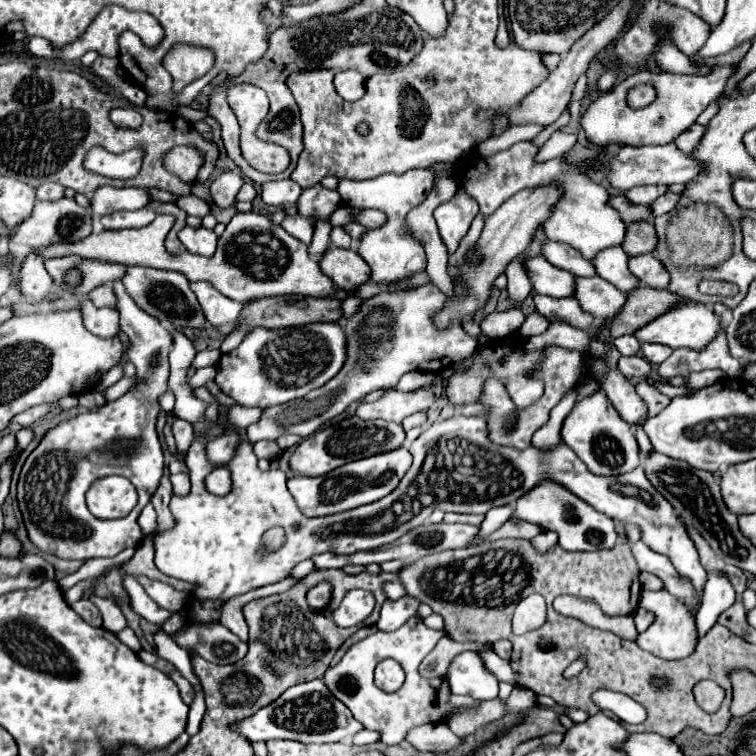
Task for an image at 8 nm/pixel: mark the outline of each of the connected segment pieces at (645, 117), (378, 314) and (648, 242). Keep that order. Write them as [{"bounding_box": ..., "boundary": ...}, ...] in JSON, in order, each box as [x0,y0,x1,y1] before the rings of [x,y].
[{"bounding_box":[581,66,733,146],"boundary":[[[715,66],[709,76],[687,76],[687,74],[671,74],[671,72],[655,73],[644,69],[633,76],[647,76],[647,82],[653,84],[657,97],[653,104],[645,108],[633,109],[626,102],[629,90],[629,78],[609,92],[599,94],[589,108],[581,116],[581,128],[591,144],[609,146],[609,144],[627,144],[627,146],[643,146],[643,144],[667,144],[673,142],[685,128],[689,128],[699,114],[723,94],[725,82],[733,74],[729,66]]]},{"bounding_box":[247,282,477,442],"boundary":[[[427,282],[417,288],[379,292],[377,296],[363,300],[357,314],[353,314],[343,328],[347,336],[347,360],[341,372],[301,400],[265,408],[261,420],[247,428],[249,442],[277,440],[281,434],[307,438],[327,420],[345,412],[353,402],[361,402],[369,392],[395,386],[403,374],[413,370],[439,372],[457,360],[471,356],[477,350],[477,340],[461,326],[453,324],[449,330],[439,332],[431,322],[431,316],[443,308],[445,298],[447,296],[437,286]]]},{"bounding_box":[621,220,657,256],"boundary":[[[651,220],[627,224],[625,244],[621,244],[621,248],[629,256],[653,252],[655,250],[655,244],[657,244],[657,236],[655,236],[655,228],[653,228],[653,222]]]}]

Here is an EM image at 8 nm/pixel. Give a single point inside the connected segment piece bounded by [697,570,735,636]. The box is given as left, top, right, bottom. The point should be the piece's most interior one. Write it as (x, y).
(719, 594)

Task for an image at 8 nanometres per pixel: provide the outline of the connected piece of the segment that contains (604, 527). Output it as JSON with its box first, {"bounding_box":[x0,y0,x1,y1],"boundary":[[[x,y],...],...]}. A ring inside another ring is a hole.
{"bounding_box":[515,480,617,552],"boundary":[[[541,480],[541,484],[525,492],[525,496],[517,500],[515,516],[521,516],[531,524],[541,524],[545,530],[557,532],[559,546],[569,552],[603,550],[615,546],[617,542],[615,522],[609,520],[609,516],[597,512],[595,508],[589,508],[589,504],[581,502],[579,496],[573,496],[567,488],[561,488],[561,484],[553,484],[553,480]]]}

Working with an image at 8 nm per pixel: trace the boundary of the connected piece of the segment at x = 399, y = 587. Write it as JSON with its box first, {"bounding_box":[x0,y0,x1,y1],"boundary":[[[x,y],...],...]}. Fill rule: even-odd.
{"bounding_box":[384,580,406,600],"boundary":[[[399,580],[386,583],[384,589],[388,599],[397,600],[406,595],[405,588]]]}

